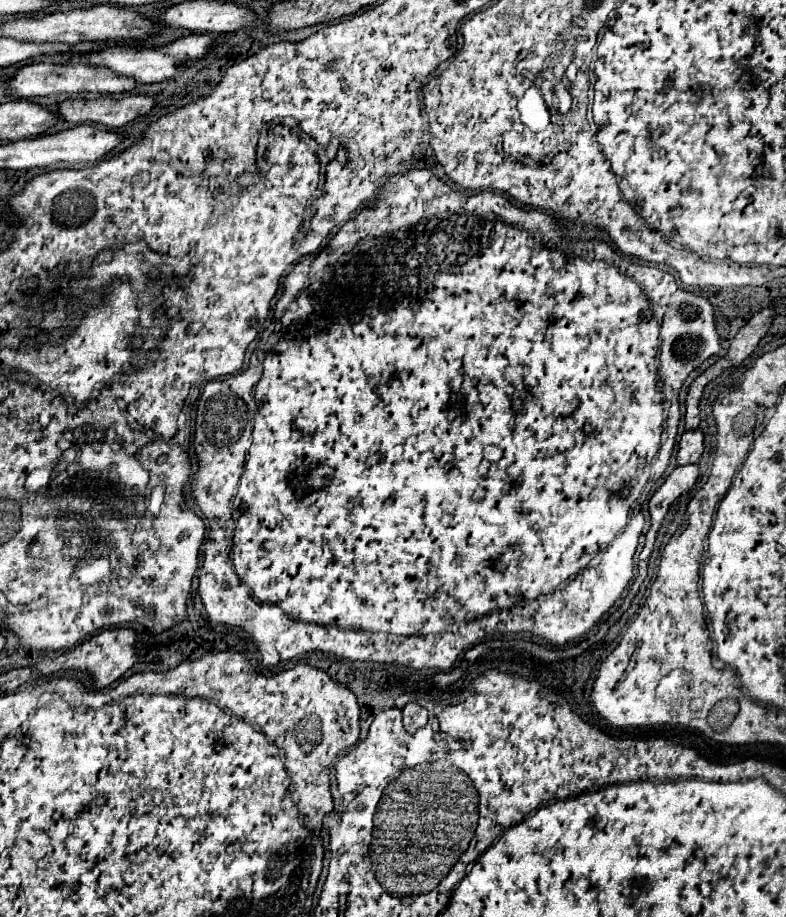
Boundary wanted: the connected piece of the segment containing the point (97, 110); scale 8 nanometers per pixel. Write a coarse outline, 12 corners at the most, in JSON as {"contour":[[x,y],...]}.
{"contour":[[148,96],[66,100],[58,112],[70,124],[110,128],[146,116]]}

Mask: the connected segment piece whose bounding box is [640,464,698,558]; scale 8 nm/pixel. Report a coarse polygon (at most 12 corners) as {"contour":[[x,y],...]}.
{"contour":[[696,464],[678,466],[650,500],[648,558],[670,504],[698,480]]}

